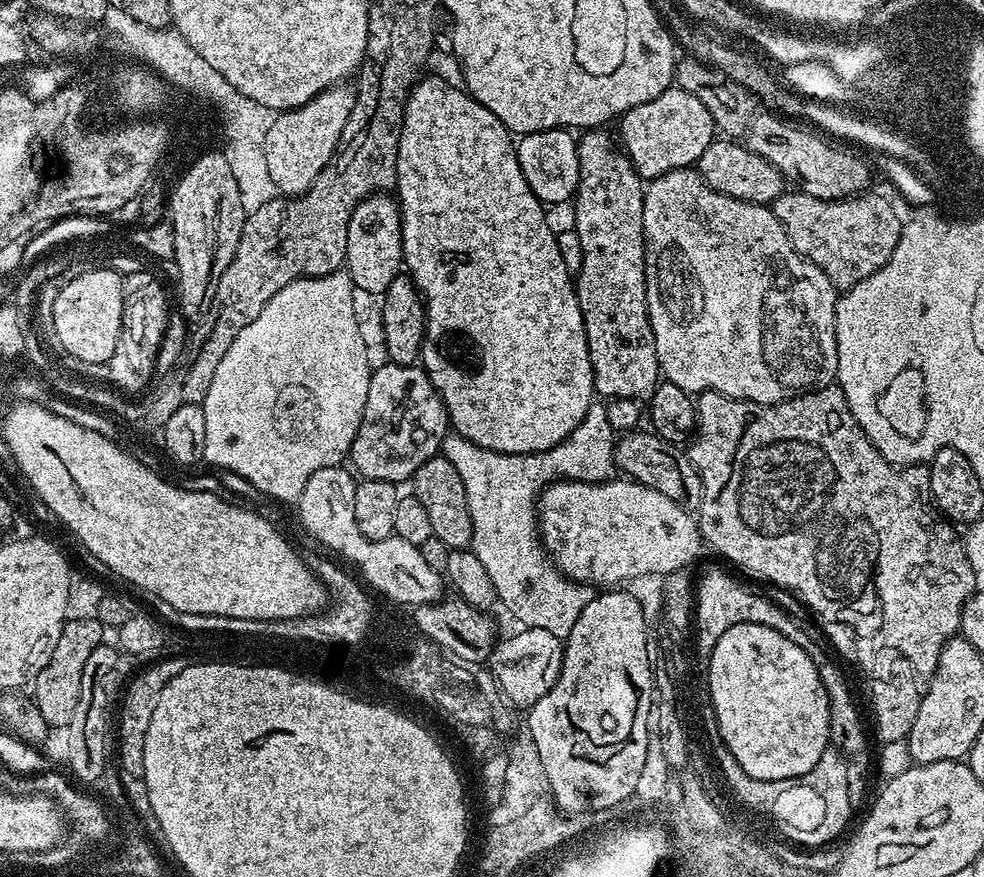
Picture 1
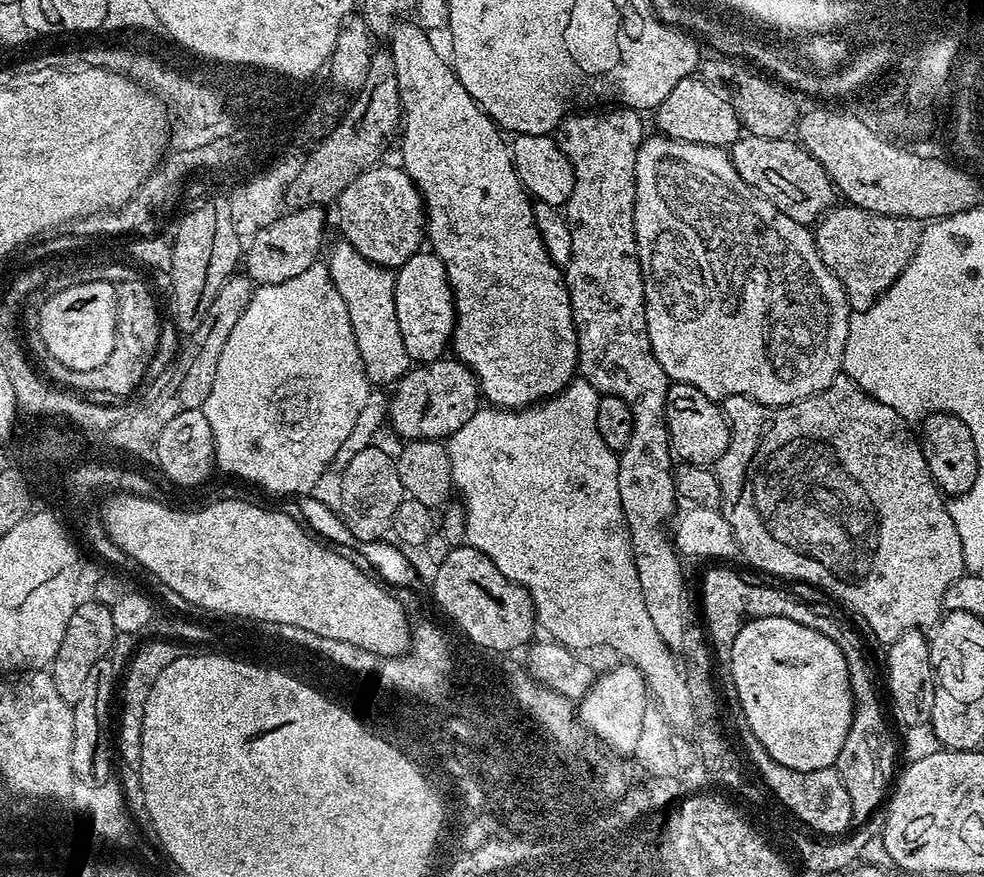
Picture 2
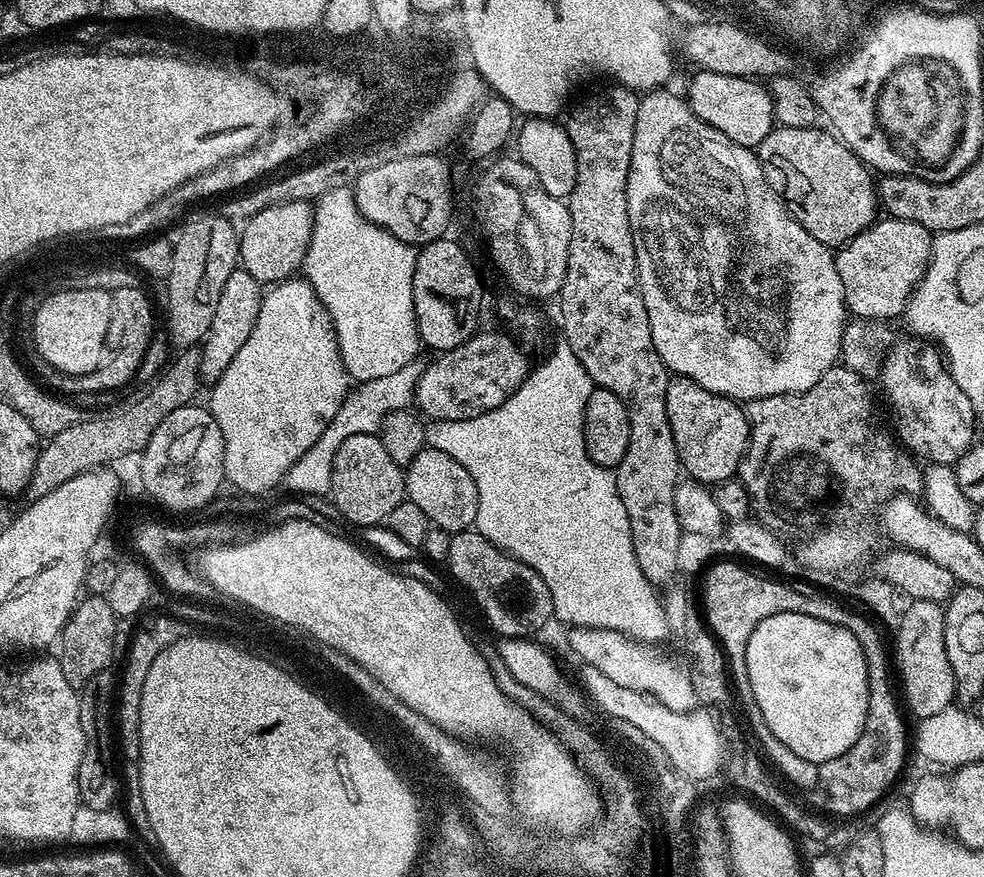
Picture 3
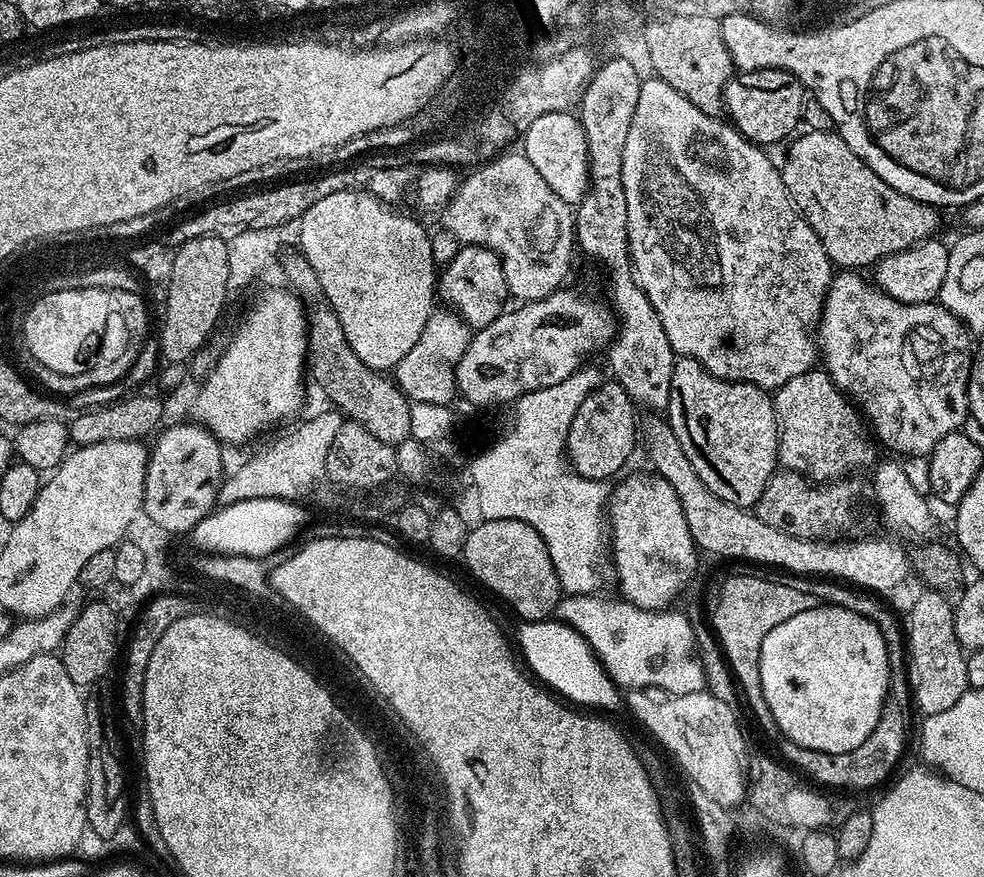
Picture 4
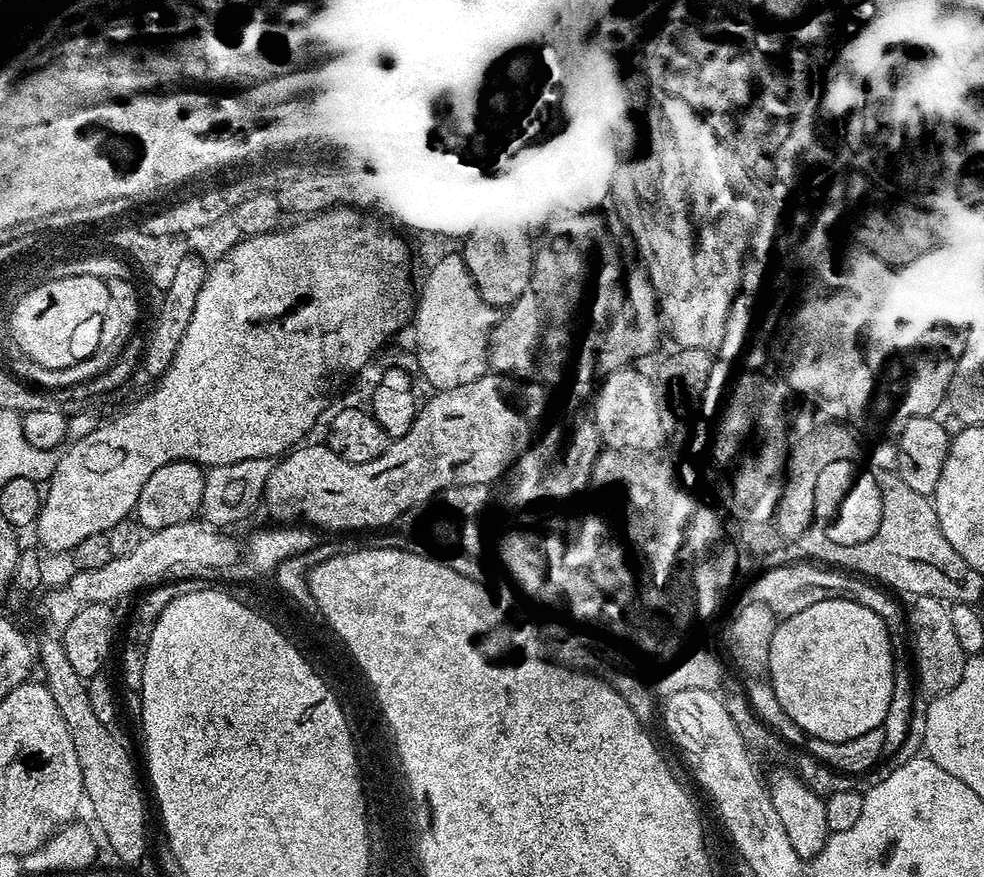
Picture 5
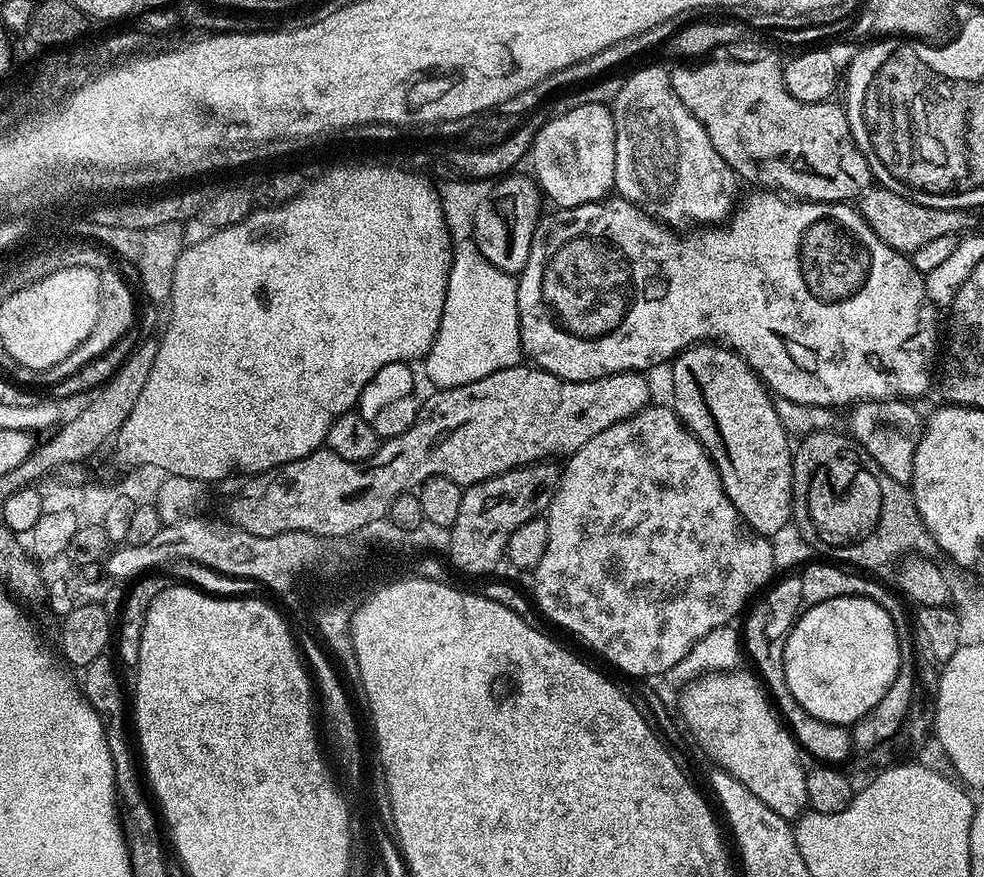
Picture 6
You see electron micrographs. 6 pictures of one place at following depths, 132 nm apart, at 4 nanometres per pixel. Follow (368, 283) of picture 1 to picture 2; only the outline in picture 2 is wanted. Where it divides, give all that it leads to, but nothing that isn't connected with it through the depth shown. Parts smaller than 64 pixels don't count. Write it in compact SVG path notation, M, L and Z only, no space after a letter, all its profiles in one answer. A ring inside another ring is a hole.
M394 166L368 168L336 201L345 241L369 262L391 270L400 268L423 247L427 229L423 196L403 167Z

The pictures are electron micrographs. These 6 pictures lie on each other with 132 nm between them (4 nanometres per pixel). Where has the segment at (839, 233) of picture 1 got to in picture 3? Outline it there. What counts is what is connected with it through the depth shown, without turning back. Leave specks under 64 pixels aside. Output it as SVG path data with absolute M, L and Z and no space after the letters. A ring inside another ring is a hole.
M891 218L877 219L862 234L848 241L835 253L838 266L838 278L842 278L844 291L844 306L853 317L861 321L892 320L903 317L904 308L908 304L912 291L920 284L920 279L926 274L928 263L932 257L933 233L926 230L926 226L918 226L918 222L906 222Z

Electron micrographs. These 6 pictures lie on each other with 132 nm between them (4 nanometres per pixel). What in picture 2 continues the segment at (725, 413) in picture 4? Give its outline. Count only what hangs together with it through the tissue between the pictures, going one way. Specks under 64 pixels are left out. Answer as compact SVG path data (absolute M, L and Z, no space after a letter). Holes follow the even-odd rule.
M669 383L666 394L666 422L668 440L672 444L675 459L686 464L715 465L732 441L730 421L724 415L723 407L702 394L702 390L689 384Z

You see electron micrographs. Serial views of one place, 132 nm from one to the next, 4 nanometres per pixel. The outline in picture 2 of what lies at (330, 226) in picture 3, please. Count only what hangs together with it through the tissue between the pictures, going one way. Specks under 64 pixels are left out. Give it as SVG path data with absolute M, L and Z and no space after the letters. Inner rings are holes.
M339 242L333 248L330 258L327 258L326 265L332 282L346 302L363 370L371 385L378 388L393 385L405 375L412 364L402 343L402 334L394 311L395 275L391 269L366 260L349 242ZM386 384L388 385L384 386Z

